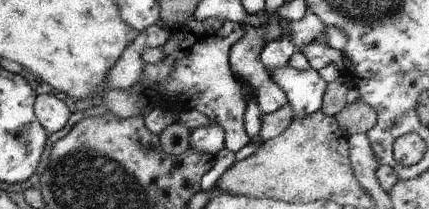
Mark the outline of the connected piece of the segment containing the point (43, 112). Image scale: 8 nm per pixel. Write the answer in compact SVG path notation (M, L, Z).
M54 94L37 95L34 109L40 125L43 125L49 134L60 131L68 123L68 117L70 117L66 103Z

